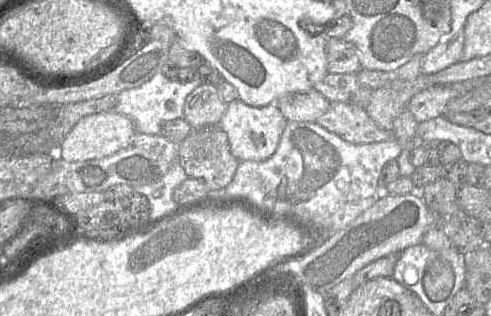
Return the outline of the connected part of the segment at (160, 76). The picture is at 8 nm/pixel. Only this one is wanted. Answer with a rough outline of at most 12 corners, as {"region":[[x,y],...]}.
{"region":[[158,72],[118,93],[113,111],[136,132],[158,135],[184,118],[185,99],[201,84]]}

